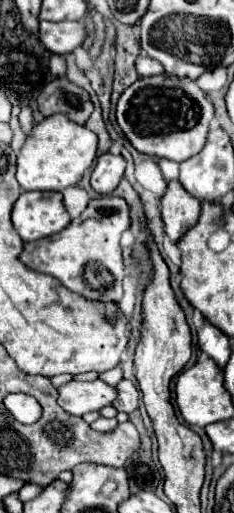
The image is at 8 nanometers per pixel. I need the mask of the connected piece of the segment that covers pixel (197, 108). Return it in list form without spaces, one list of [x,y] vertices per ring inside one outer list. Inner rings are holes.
[[[164,74],[138,78],[122,92],[116,106],[118,126],[138,152],[174,162],[184,162],[202,150],[212,118],[214,106],[196,86],[196,82]]]

